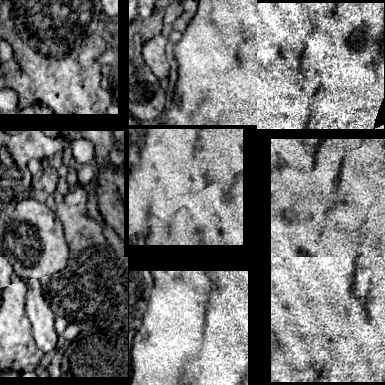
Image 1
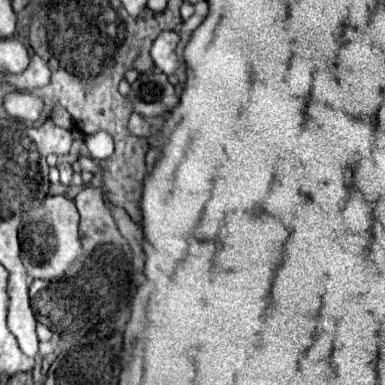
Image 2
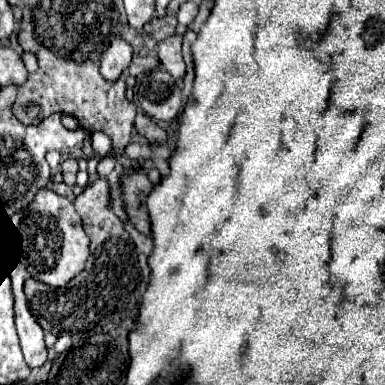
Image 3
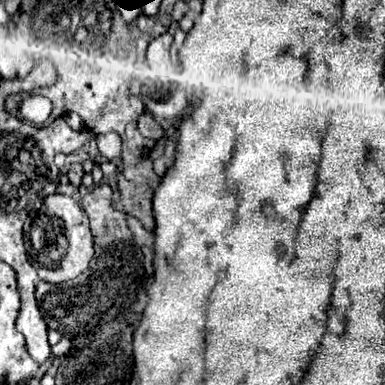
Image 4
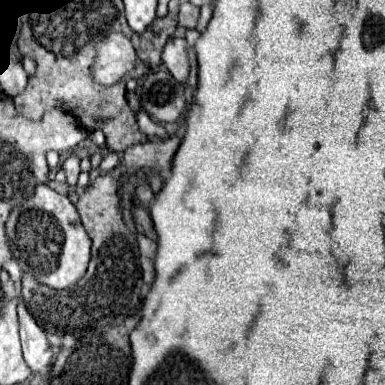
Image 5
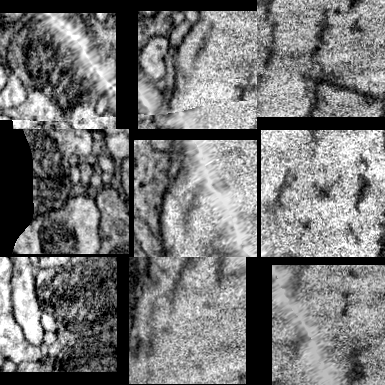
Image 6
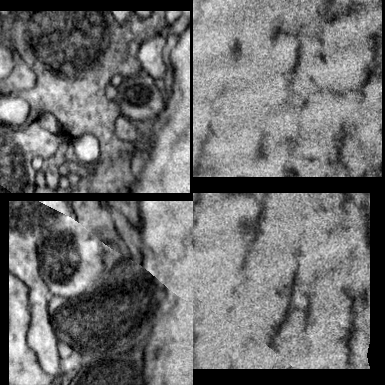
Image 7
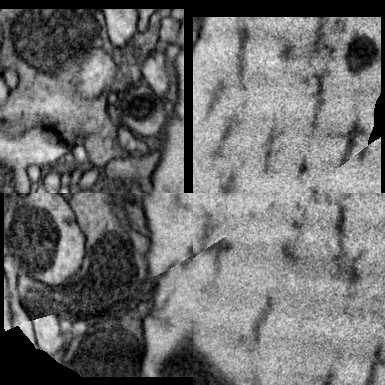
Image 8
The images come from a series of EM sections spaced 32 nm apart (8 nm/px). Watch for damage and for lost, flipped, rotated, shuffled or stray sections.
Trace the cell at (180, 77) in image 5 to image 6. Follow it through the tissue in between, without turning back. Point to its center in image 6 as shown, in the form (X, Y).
(152, 59)

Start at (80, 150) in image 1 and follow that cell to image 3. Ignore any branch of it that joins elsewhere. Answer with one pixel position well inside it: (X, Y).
(102, 144)

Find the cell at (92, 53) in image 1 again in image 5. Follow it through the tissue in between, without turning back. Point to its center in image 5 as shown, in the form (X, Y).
(115, 57)

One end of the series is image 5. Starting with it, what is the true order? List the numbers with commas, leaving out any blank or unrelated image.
5, 8, 3, 1, 4, 7, 2, 6

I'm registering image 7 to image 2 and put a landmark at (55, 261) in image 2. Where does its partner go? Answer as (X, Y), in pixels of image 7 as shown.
(75, 277)

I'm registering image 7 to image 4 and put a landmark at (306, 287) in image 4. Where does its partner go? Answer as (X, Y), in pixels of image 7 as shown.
(270, 262)

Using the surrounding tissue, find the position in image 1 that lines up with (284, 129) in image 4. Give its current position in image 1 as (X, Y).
(276, 144)

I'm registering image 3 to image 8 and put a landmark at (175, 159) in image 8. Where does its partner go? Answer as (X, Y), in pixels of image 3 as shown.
(194, 144)

